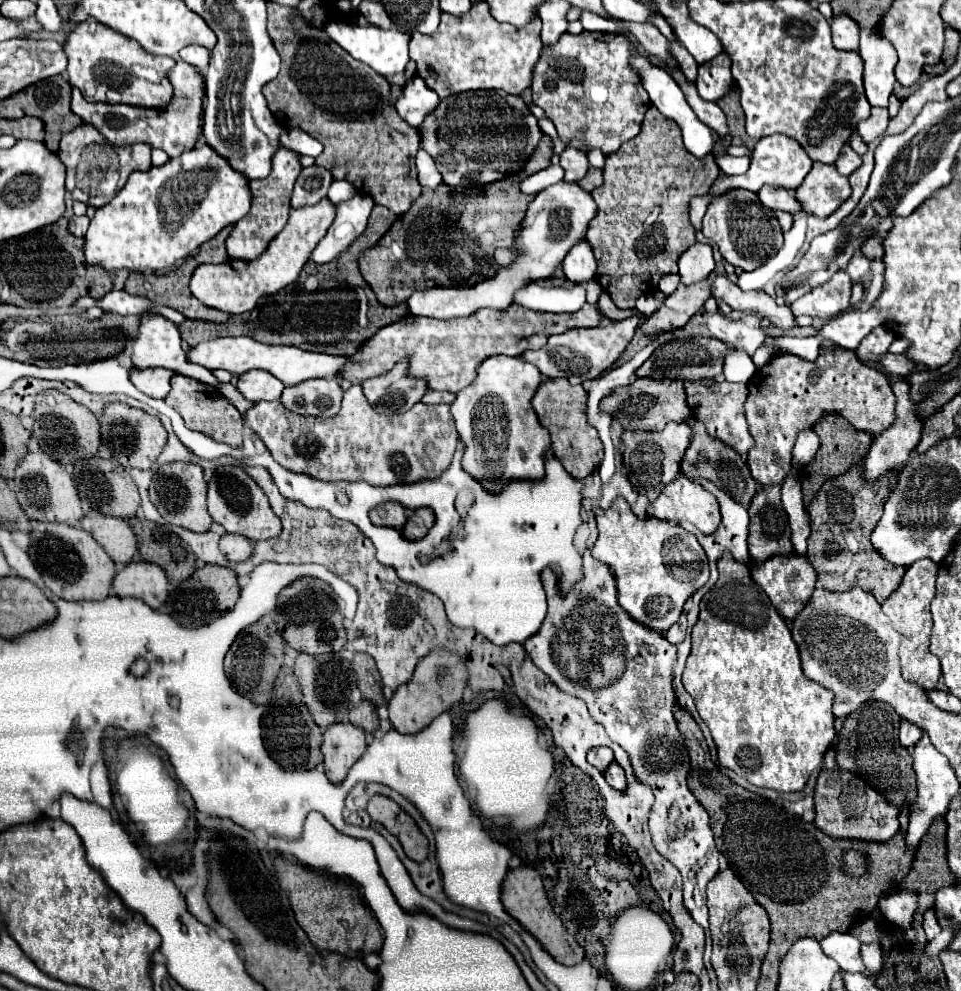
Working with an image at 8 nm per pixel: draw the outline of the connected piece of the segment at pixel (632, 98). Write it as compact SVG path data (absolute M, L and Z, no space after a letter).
M582 32L578 36L562 34L556 46L544 48L534 68L532 96L548 96L540 102L544 114L554 122L558 136L564 144L580 140L590 148L598 148L604 154L616 152L626 140L640 132L640 124L650 106L650 98L642 88L638 76L628 66L628 42L624 34L612 32Z

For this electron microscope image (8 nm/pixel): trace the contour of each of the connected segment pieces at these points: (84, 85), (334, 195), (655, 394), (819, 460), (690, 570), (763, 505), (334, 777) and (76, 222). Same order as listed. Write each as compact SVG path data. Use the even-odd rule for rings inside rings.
M94 18L76 24L76 28L68 34L64 42L64 52L68 58L66 72L70 84L76 86L82 92L82 96L90 102L112 102L110 94L116 92L120 96L118 102L122 104L164 108L172 98L172 86L166 80L166 72L174 66L174 60L144 52L144 48L138 42L126 38L124 34L112 28L106 28ZM134 68L154 68L154 72L160 72L160 80L152 82L140 78L132 72Z
M334 180L332 186L330 186L330 190L328 190L328 198L330 198L330 202L340 204L340 202L344 202L344 200L354 198L356 192L358 192L358 190L356 190L354 184L350 184L348 180Z
M638 378L634 384L624 386L614 390L612 396L602 400L602 410L610 412L614 418L618 418L624 426L624 430L662 430L668 422L686 422L692 412L686 404L686 390L682 380L648 380L648 378Z
M828 414L822 420L818 420L812 428L818 436L820 436L820 448L814 456L814 460L810 464L806 464L806 468L800 470L800 482L802 482L802 492L804 492L804 502L808 504L812 500L812 496L820 490L820 486L838 476L844 474L848 468L852 468L858 460L860 460L860 446L862 446L862 456L866 456L870 444L872 444L872 436L868 432L856 430L846 418L838 416L838 414Z
M616 498L608 510L594 508L598 540L592 556L608 564L618 586L620 606L640 624L666 632L682 614L684 602L708 582L708 558L694 534L658 518L640 520L624 498Z
M760 486L750 508L748 552L754 564L764 564L770 556L790 554L790 526L780 502L780 486Z
M338 722L326 728L322 754L328 780L334 784L342 782L364 750L366 750L366 734L362 732L362 728L350 722Z
M74 216L70 218L70 232L74 236L84 236L86 234L86 228L88 228L88 216Z

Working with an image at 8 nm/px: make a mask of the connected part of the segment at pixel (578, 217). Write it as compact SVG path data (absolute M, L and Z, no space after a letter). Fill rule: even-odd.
M562 180L540 190L530 202L530 208L522 220L522 228L518 230L514 248L522 248L522 256L518 256L514 264L500 266L494 278L480 280L474 286L432 286L426 290L416 290L406 302L410 314L428 318L458 318L470 316L480 308L506 310L514 302L514 294L520 288L552 278L556 266L564 260L568 250L586 236L588 222L594 218L596 210L598 208L592 196L574 182Z

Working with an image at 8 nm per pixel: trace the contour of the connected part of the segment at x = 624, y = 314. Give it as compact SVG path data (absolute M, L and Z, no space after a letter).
M602 290L602 293L598 299L598 305L600 306L600 310L602 310L604 316L610 320L620 321L630 316L638 316L641 319L644 317L644 315L636 308L621 310L616 307L605 290Z

